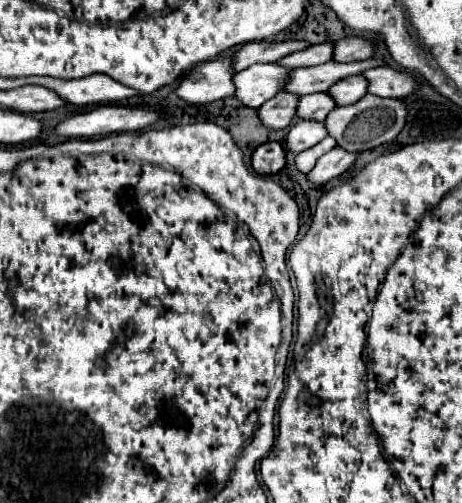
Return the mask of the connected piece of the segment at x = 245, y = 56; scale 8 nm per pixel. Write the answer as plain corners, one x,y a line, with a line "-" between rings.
251,41
235,53
235,71
247,69
255,63
277,63
281,57
303,51
307,47
311,47
307,41

